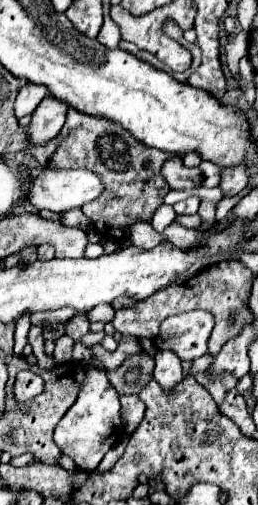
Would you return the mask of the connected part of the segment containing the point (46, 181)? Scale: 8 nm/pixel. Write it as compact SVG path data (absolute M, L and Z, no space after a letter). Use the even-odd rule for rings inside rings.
M45 169L35 177L27 199L37 209L49 209L63 213L75 207L83 207L87 201L93 201L103 193L103 181L97 173L87 169Z

